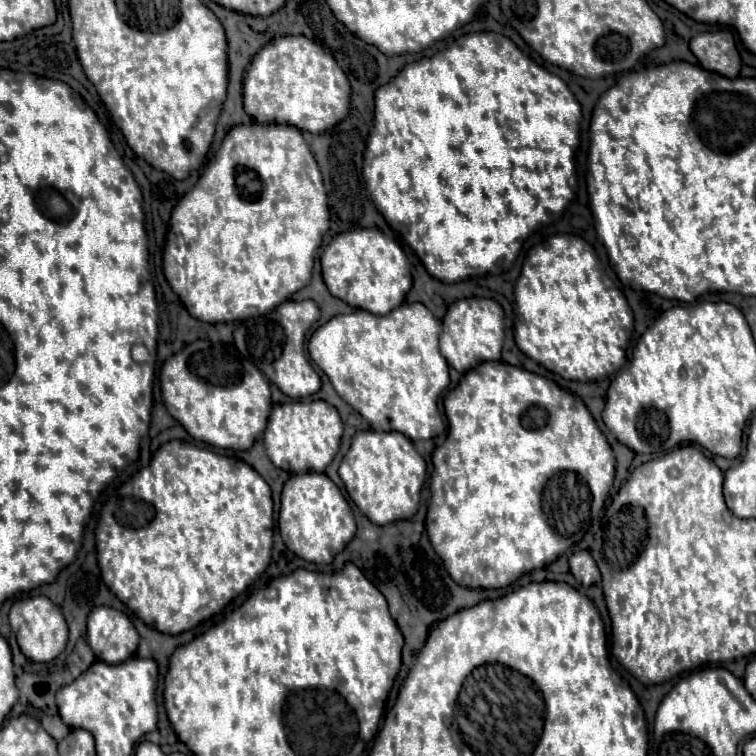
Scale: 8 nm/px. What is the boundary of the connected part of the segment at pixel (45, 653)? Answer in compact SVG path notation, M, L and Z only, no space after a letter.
M26 596L16 600L10 608L10 626L16 632L22 654L34 662L50 662L66 648L68 640L66 620L60 608L52 604L46 596Z

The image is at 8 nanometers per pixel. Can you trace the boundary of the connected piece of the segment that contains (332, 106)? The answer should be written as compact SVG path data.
M278 36L254 58L244 76L244 110L260 124L290 124L314 134L346 118L350 82L334 56L306 36Z

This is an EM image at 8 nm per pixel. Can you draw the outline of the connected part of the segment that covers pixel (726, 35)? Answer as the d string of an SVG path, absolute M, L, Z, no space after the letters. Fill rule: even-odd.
M730 30L702 32L690 40L690 50L706 70L714 70L726 78L736 78L740 72L742 62Z

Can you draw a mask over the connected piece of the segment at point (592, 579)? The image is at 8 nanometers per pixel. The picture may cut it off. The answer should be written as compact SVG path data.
M578 550L568 558L568 562L570 562L570 572L574 574L574 578L578 582L582 582L586 586L600 582L600 570L598 570L594 558L590 556L590 552Z

